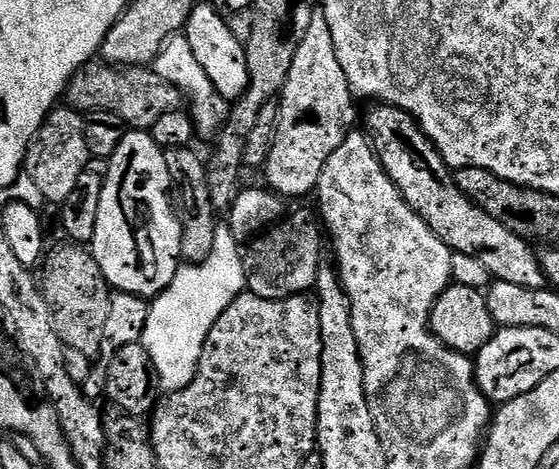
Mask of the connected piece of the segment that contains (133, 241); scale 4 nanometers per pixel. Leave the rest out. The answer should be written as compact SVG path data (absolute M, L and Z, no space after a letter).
M146 129L127 130L120 149L110 156L92 250L100 273L114 291L153 300L176 277L182 257L182 221L172 202L166 151Z

